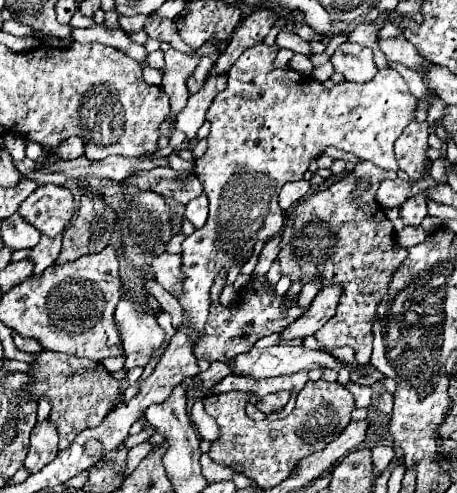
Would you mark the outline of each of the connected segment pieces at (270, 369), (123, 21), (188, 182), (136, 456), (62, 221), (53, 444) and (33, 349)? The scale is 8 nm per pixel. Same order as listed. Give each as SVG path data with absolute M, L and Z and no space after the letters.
M272 346L272 348L264 348L264 350L252 348L248 354L240 354L240 358L236 358L236 362L230 366L230 370L236 372L238 376L244 374L250 378L270 378L270 376L290 376L300 370L316 370L322 366L340 372L344 362L334 358L332 354L326 354L320 350L310 350L304 346L298 346L298 348L296 346Z
M143 14L133 17L119 16L119 23L125 32L135 33L143 29L148 16Z
M190 176L186 180L160 180L158 186L152 188L152 192L160 196L168 196L176 200L178 204L188 204L192 198L198 198L202 190L202 182L196 176Z
M142 442L142 444L138 444L138 446L134 446L132 450L130 450L130 456L128 456L128 470L132 472L134 470L134 466L152 450L154 446L150 444L150 442Z
M46 184L34 190L22 204L20 214L40 232L46 236L58 236L68 226L70 218L74 216L76 204L72 192L64 186Z
M50 420L36 422L30 438L30 452L26 456L24 468L30 472L38 472L48 462L52 462L58 454L58 432Z
M14 334L14 346L22 352L30 352L30 354L38 354L42 350L42 346L32 340L32 338L20 338L20 334Z

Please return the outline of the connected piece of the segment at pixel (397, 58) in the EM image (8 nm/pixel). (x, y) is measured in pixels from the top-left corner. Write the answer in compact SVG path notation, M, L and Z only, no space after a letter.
M396 36L396 38L382 38L380 40L380 50L384 52L386 60L390 62L400 62L408 68L416 68L420 64L424 64L426 60L420 58L420 54L416 52L416 48L404 38L404 36Z

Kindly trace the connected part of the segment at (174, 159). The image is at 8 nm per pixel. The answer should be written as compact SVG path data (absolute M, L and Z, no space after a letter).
M175 152L167 157L170 167L175 170L186 170L190 173L194 173L195 165L189 161L185 161L180 158Z

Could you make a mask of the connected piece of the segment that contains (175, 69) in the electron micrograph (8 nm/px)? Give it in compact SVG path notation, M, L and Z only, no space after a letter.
M170 48L164 54L164 62L166 62L166 74L163 73L162 89L169 96L172 114L178 114L189 97L186 78L196 68L198 60Z

